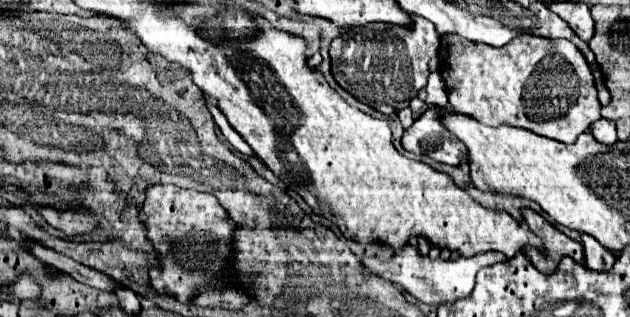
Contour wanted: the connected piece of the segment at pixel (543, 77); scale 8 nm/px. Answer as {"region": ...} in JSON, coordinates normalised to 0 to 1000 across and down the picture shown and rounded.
{"region":[[[725,107],[700,114],[697,221],[700,246],[706,246],[713,328],[719,347],[744,360],[773,397],[811,391],[843,410],[856,429],[887,442],[894,454],[910,454],[919,423],[935,410],[935,397],[954,372],[954,328],[929,177],[906,132],[884,132],[884,158],[878,158],[878,139],[878,126],[846,107],[824,107],[795,151],[725,120]]]}

